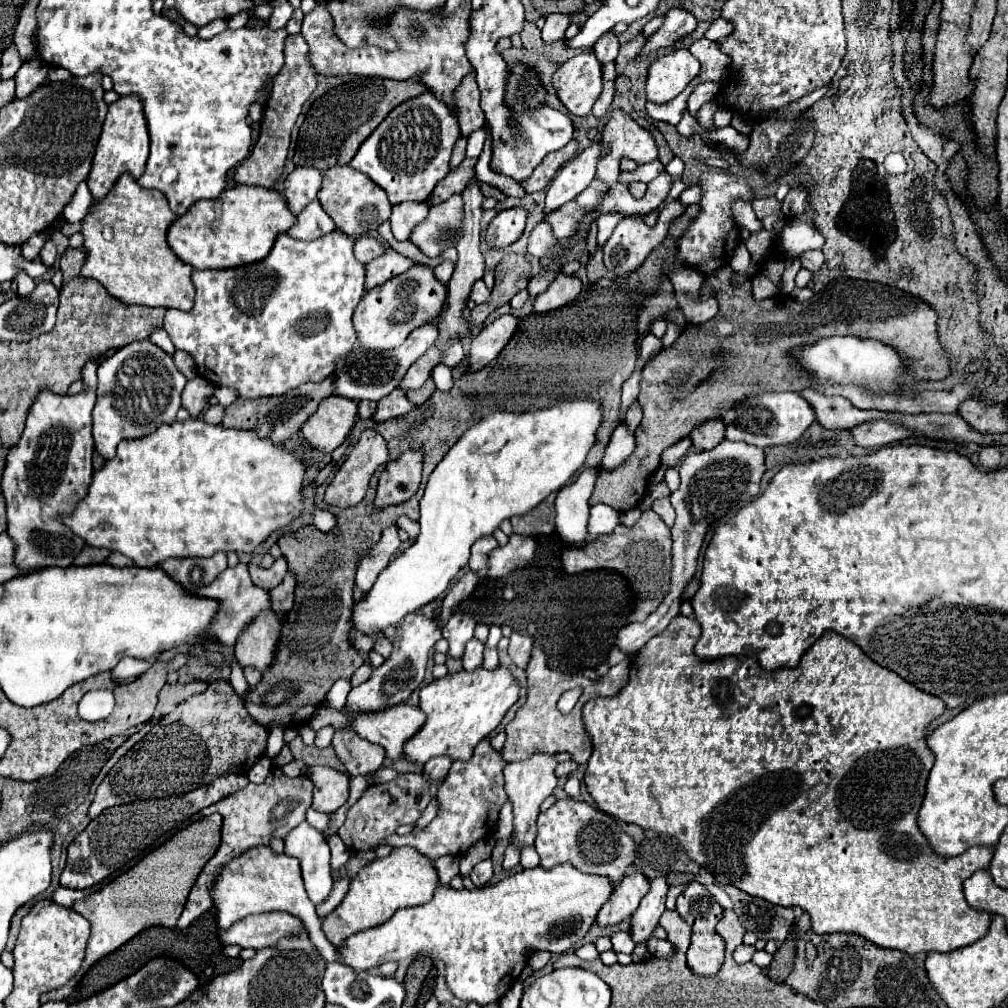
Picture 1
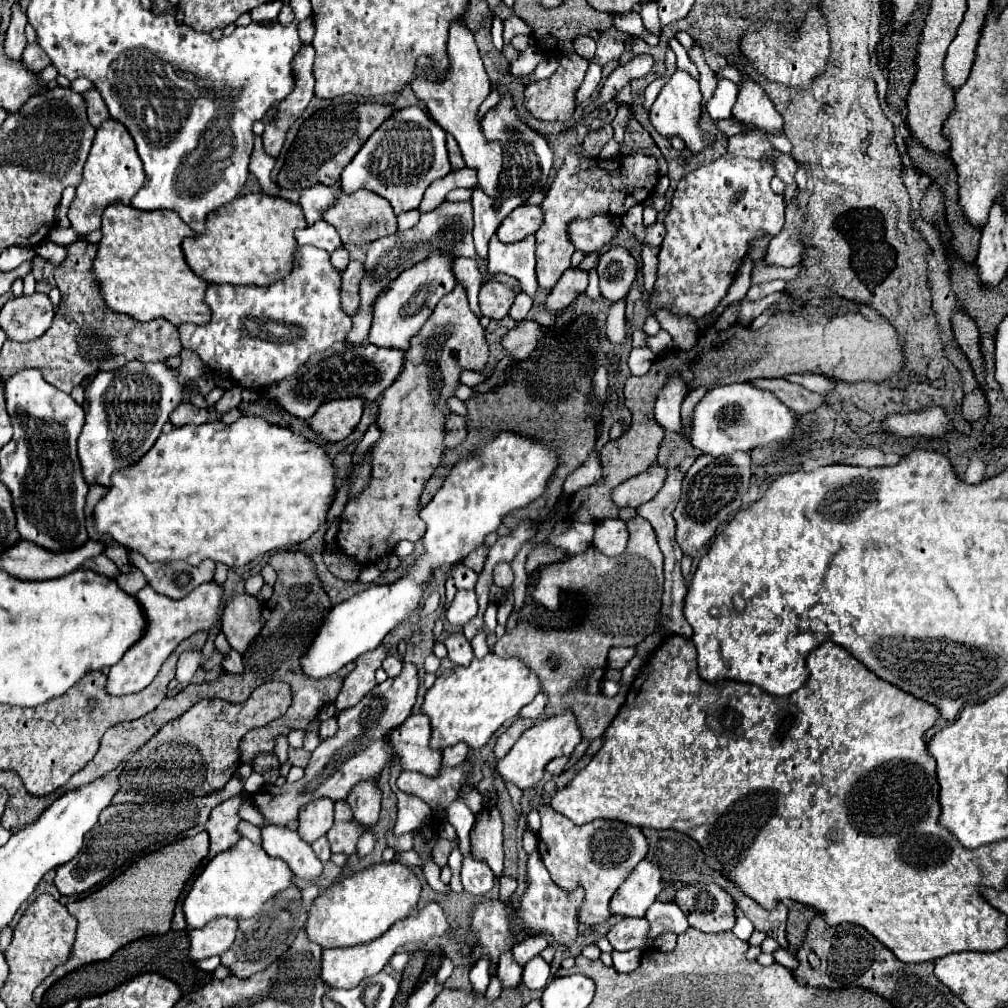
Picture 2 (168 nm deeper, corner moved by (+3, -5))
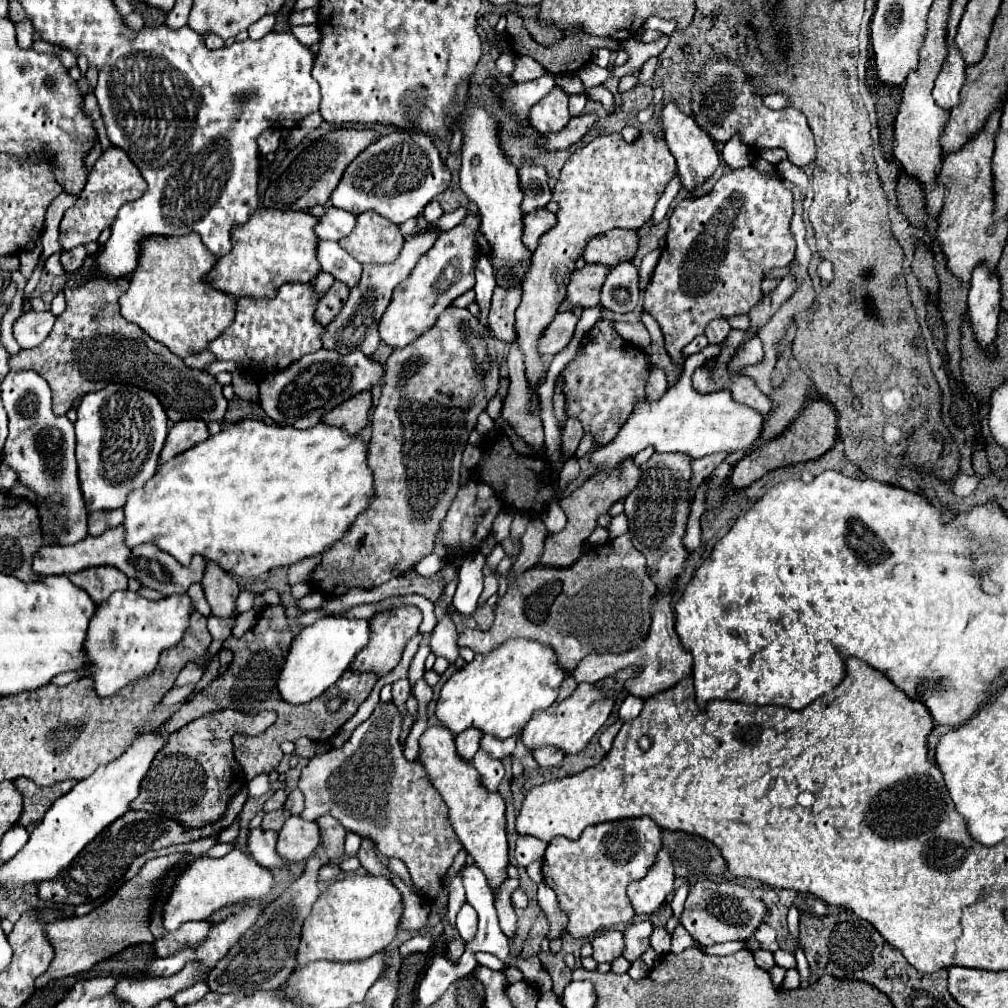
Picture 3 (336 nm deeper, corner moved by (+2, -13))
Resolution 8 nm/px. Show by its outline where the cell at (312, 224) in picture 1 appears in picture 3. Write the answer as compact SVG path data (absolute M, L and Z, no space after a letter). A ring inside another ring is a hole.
M320 240L318 242L318 262L324 272L330 272L336 280L344 282L348 288L358 284L358 278L362 274L362 264L346 254L338 242Z

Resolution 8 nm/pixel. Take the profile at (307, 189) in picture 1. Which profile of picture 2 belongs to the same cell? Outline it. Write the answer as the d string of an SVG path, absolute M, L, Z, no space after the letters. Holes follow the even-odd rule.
M315 184L311 188L305 188L301 190L301 208L305 212L305 220L307 224L313 224L317 220L323 218L323 212L333 206L333 200L337 200L337 186L321 186L321 184Z

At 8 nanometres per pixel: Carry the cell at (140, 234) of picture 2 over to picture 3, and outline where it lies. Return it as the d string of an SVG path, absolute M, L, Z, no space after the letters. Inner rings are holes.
M198 234L142 238L138 268L130 274L130 286L118 300L120 314L180 358L206 350L206 342L234 320L236 302L236 298L202 284L202 276L214 264L216 256L206 250Z

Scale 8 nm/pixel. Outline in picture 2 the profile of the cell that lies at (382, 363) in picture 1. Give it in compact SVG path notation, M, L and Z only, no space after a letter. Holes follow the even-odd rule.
M337 342L329 350L321 354L313 354L305 368L301 368L293 378L285 378L285 382L277 382L277 386L269 386L269 390L259 390L265 398L279 404L291 416L305 420L311 418L317 408L329 400L353 398L361 396L365 400L377 400L385 388L395 382L403 368L401 350L393 348L377 348L373 344L349 344Z

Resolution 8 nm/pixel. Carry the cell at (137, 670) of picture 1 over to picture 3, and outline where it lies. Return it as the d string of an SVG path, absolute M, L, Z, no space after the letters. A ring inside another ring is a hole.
M122 590L114 592L106 602L102 602L90 622L88 628L88 654L90 654L90 676L94 678L94 688L98 696L114 696L122 688L148 678L162 656L164 650L178 646L178 642L184 638L188 624L190 624L190 614L194 612L194 604L190 596L176 596L176 598L162 598L162 600L146 600L138 592Z

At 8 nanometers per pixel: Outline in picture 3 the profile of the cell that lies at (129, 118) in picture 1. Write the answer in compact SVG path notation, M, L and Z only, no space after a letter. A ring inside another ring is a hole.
M110 146L102 152L102 156L96 160L94 170L88 176L88 182L78 198L78 202L66 210L62 222L60 222L60 244L62 250L72 250L80 244L96 242L100 232L108 226L112 226L120 206L126 202L138 200L146 192L146 180L142 178L136 164L128 158L128 154L122 148Z

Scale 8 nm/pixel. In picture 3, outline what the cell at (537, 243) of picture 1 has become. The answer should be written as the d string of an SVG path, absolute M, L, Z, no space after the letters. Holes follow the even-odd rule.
M642 132L632 144L626 144L620 134L598 136L568 158L552 190L552 200L558 202L558 222L538 240L530 272L522 282L522 302L516 310L516 330L526 356L526 378L530 384L536 384L544 372L542 358L534 352L538 334L552 322L560 302L566 298L566 284L586 242L612 228L638 230L652 216L654 204L674 172L676 162L664 138L656 138L650 132Z

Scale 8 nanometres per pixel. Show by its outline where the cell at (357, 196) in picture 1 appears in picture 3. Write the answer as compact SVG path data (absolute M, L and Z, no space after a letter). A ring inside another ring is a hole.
M374 210L358 214L354 230L340 240L342 248L360 264L392 262L400 254L402 242L400 228Z

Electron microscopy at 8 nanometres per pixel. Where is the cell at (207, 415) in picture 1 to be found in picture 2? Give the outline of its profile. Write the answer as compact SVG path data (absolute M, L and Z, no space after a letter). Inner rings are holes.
M233 384L233 386L223 394L223 398L215 404L215 414L221 418L227 410L239 406L239 404L241 404L241 392L243 392L243 386Z

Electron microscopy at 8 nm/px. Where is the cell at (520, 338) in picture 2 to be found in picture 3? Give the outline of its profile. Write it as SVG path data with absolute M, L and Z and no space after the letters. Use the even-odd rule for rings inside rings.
M562 312L556 314L550 326L540 334L536 342L536 350L540 356L554 356L560 350L566 348L566 344L572 340L574 328L576 328L578 318L572 312Z

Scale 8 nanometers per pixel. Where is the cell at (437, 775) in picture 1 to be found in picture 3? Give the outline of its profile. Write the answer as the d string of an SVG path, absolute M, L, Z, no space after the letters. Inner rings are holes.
M466 730L466 734L458 736L456 738L456 752L458 752L458 756L462 760L466 760L466 762L472 762L474 754L480 748L480 738L482 738L482 734L478 734L478 730Z

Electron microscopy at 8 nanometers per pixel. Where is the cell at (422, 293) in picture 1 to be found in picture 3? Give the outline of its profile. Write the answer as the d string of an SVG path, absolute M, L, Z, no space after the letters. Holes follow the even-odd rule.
M468 216L462 224L452 230L446 230L438 236L438 242L418 260L418 266L412 270L398 290L394 290L388 310L380 320L380 338L392 348L404 348L420 338L430 326L436 324L438 316L466 290L474 288L474 258L478 246L474 242L474 232L478 230L478 216Z

